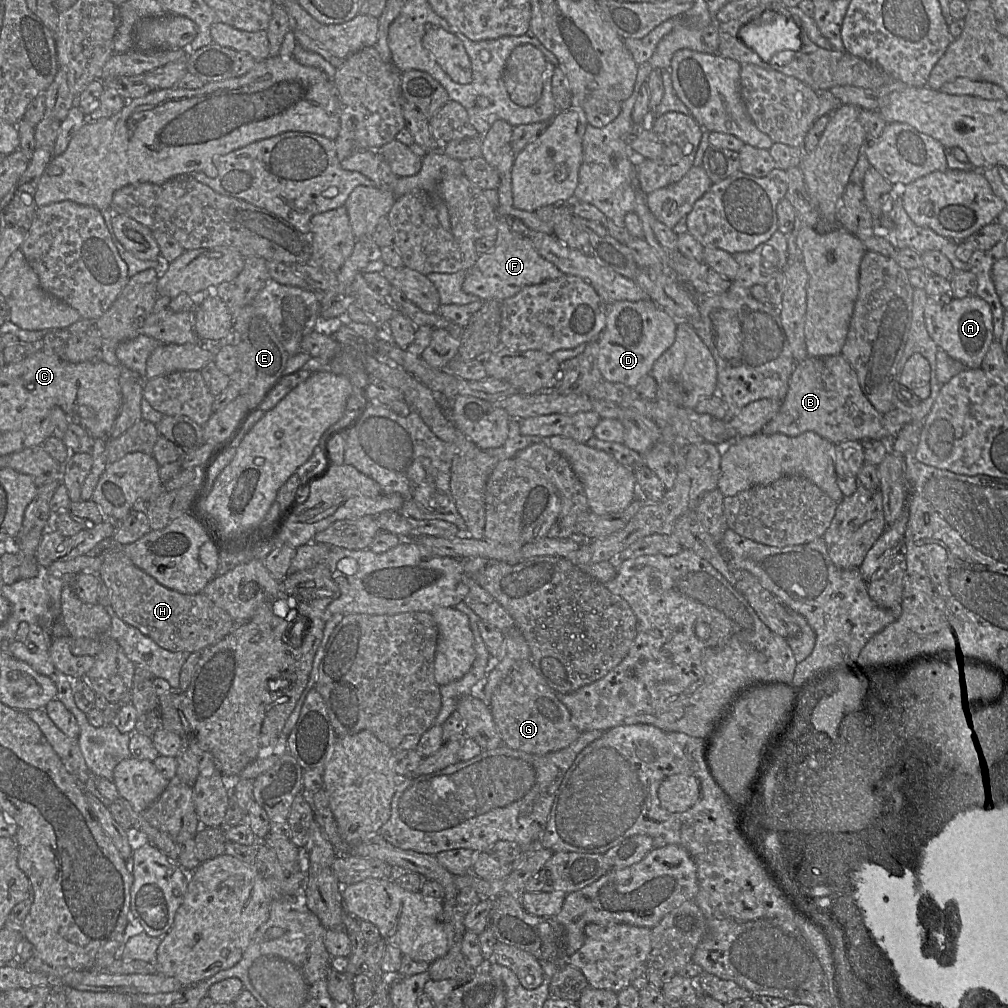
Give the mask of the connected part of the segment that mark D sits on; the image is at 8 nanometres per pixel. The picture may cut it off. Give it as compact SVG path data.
M646 299L641 301L619 301L613 303L612 305L607 306L607 316L606 316L606 326L603 332L600 335L598 340L598 355L597 355L597 364L598 368L603 376L603 379L610 382L617 382L624 384L630 388L635 388L640 379L645 375L650 374L652 367L656 360L669 348L673 345L676 338L676 331L679 321L661 309L653 300Z

